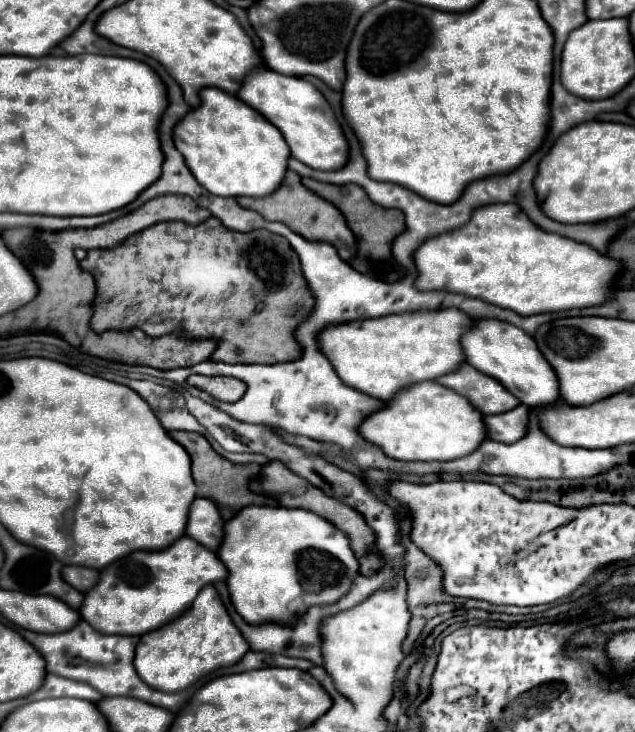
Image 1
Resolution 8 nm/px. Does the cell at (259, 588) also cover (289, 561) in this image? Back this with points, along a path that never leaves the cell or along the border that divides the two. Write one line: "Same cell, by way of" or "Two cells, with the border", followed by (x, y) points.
Same cell, by way of (275, 582)

